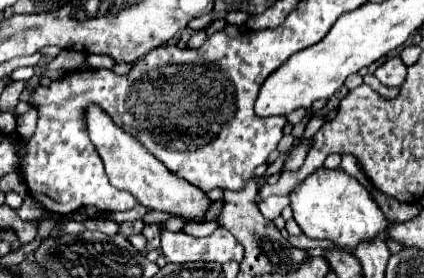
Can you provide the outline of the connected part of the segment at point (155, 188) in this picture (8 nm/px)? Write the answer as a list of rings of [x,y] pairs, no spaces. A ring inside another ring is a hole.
[[[90,104],[84,112],[84,120],[86,120],[90,140],[96,146],[100,158],[104,160],[106,174],[116,188],[128,190],[148,210],[164,210],[170,214],[180,214],[180,216],[184,216],[184,220],[190,220],[190,218],[196,222],[202,220],[206,208],[210,206],[210,200],[206,198],[206,194],[200,188],[196,188],[194,184],[180,180],[180,176],[172,174],[130,132],[126,132],[124,128],[114,124],[114,120],[100,106]]]

